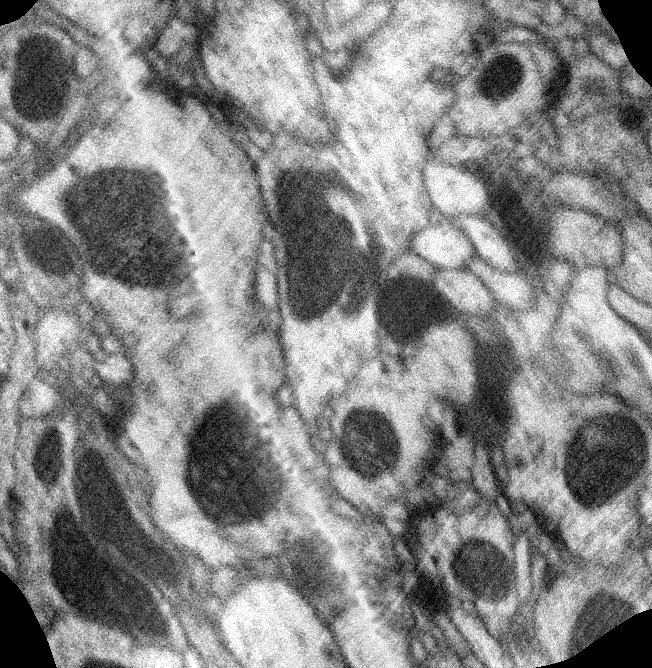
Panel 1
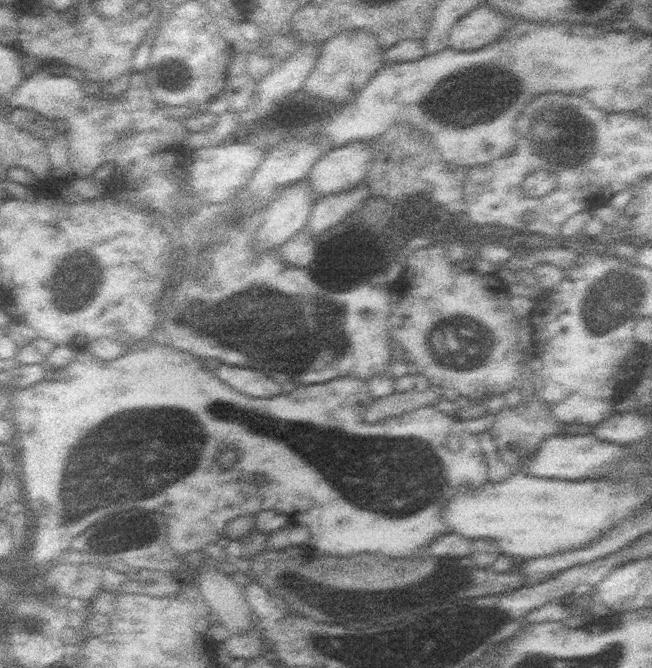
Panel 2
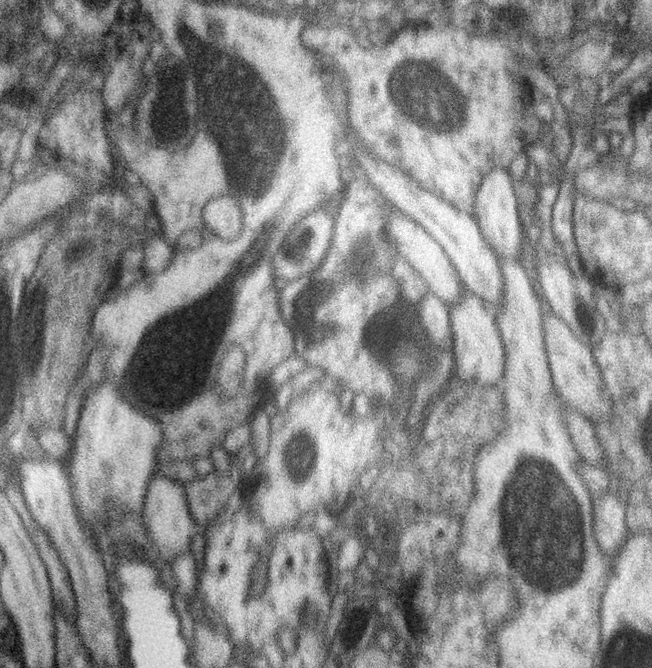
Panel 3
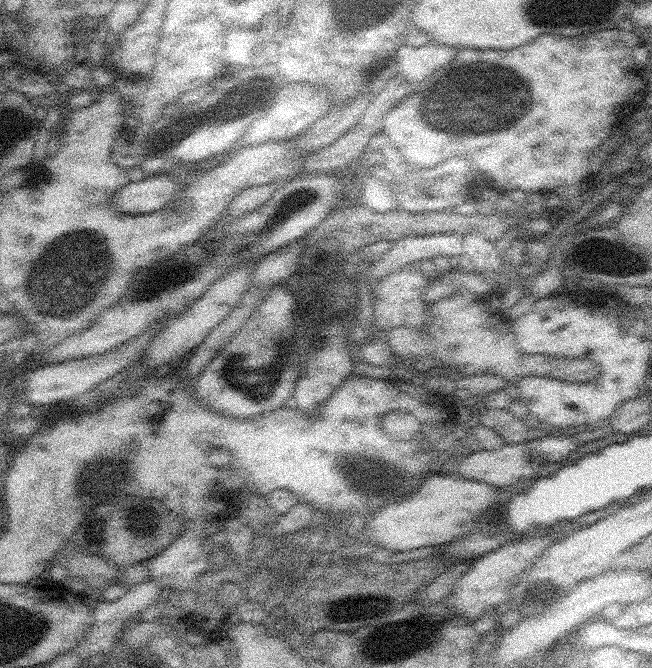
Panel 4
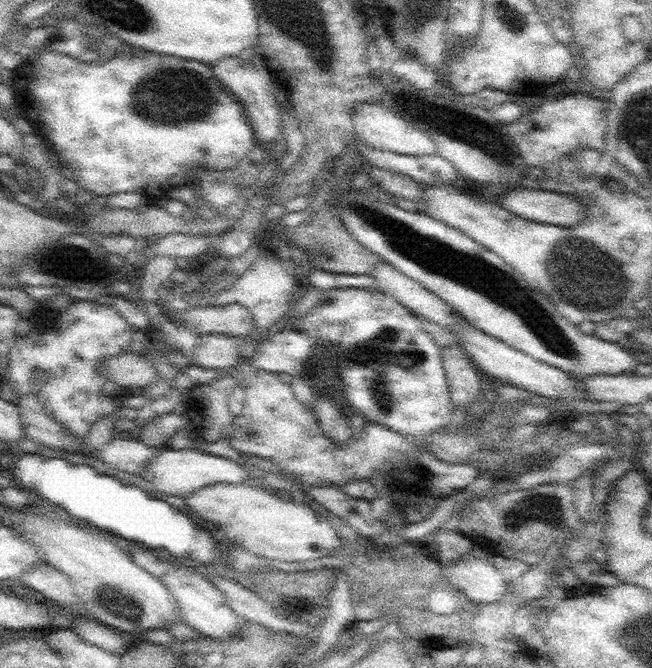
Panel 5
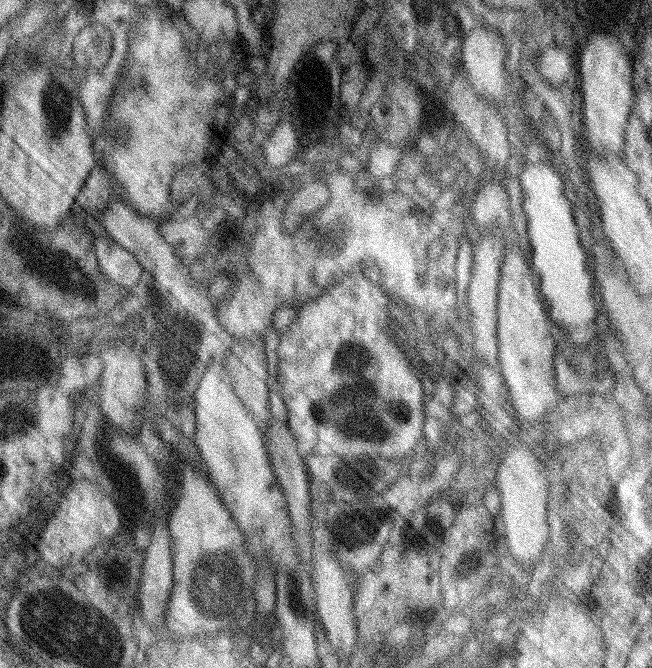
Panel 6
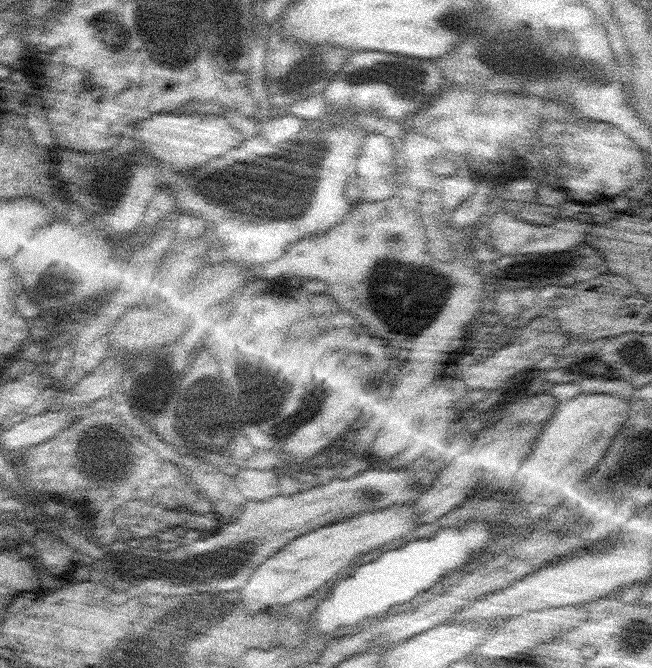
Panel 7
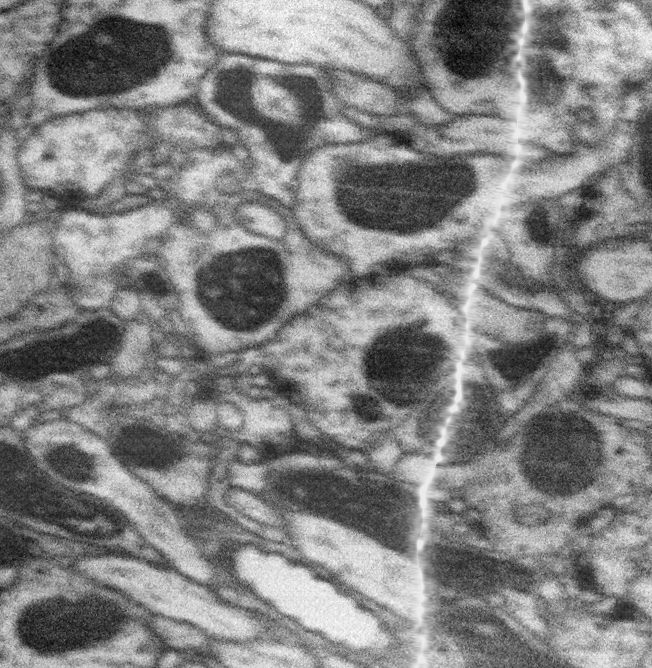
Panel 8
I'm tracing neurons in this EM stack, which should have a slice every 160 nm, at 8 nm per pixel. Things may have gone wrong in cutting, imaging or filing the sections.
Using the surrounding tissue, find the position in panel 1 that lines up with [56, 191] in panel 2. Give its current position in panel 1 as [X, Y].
[327, 32]

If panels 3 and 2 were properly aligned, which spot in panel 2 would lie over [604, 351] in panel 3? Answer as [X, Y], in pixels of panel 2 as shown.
[296, 61]

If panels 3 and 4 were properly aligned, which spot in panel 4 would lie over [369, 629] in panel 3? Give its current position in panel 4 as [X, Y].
[610, 235]

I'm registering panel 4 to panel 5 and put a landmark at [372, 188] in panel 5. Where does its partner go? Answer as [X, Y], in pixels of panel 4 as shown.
[279, 188]

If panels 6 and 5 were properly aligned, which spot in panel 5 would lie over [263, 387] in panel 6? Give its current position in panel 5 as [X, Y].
[390, 283]

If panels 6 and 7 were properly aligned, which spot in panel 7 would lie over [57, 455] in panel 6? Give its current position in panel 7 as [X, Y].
[145, 83]

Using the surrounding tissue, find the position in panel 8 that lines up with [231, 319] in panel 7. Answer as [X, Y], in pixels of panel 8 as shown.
[417, 310]

